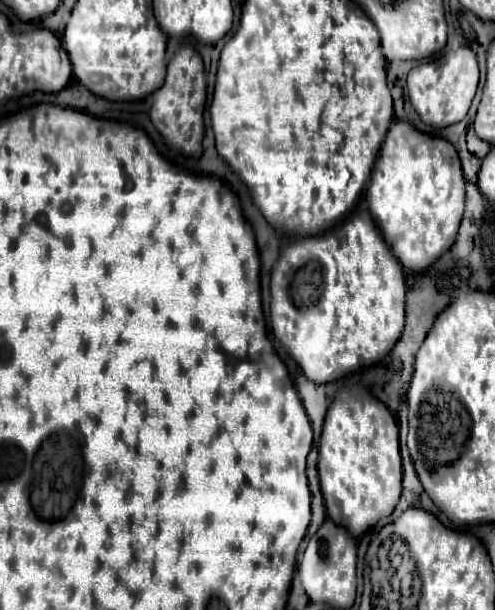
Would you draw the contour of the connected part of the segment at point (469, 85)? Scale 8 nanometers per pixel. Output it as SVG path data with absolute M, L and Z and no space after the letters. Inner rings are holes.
M460 47L456 51L448 51L440 59L420 63L408 73L410 103L420 115L420 119L436 129L450 127L466 117L470 103L476 95L476 87L478 87L478 61L468 47Z

